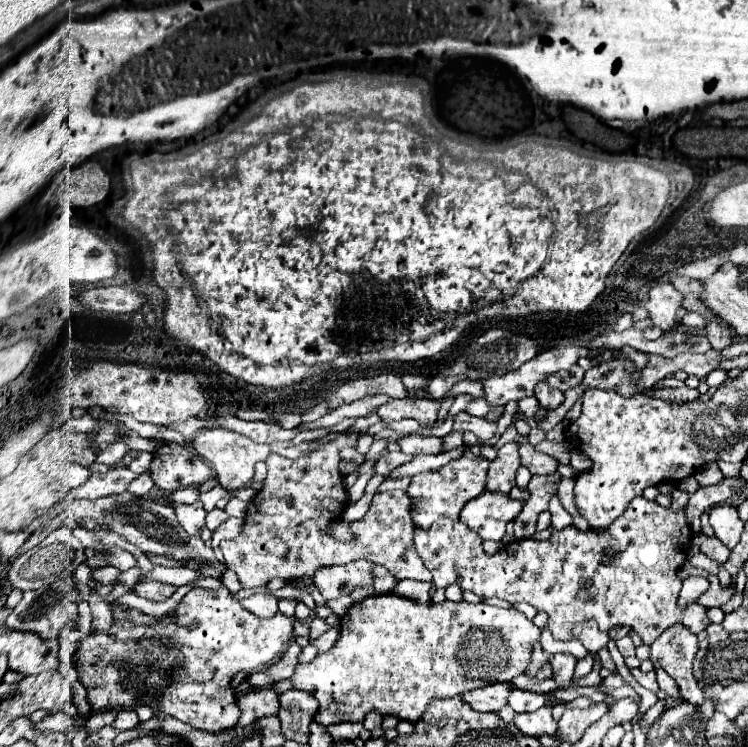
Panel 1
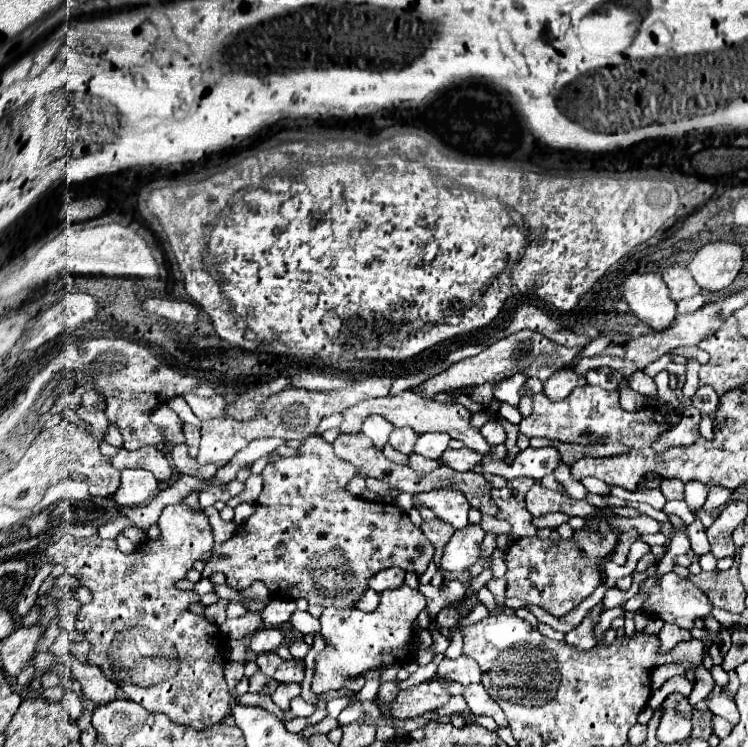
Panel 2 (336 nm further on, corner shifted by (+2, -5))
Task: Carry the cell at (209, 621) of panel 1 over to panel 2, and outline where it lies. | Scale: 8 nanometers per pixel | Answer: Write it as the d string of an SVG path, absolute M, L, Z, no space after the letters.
M182 503L164 507L158 525L162 531L160 539L144 541L128 555L116 549L114 539L76 539L72 575L92 593L92 601L76 613L76 629L84 631L90 643L88 663L98 665L110 681L116 681L130 701L136 701L148 713L164 713L176 725L206 729L220 723L230 711L230 691L224 681L226 655L218 648L223 636L218 635L216 625L188 611L188 605L196 603L198 595L194 591L178 591L174 583L186 576L196 560L207 562L212 557L213 533L202 511L192 513Z

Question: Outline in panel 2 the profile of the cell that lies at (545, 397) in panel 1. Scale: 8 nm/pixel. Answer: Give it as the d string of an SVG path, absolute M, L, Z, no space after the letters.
M560 369L560 373L554 373L544 383L544 393L552 401L562 401L572 393L574 387L584 387L586 377L580 377L578 373L572 373L572 369Z

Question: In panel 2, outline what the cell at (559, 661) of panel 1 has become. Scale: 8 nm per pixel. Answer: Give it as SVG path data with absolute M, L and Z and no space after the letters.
M598 603L596 607L592 607L588 611L588 615L582 619L582 623L578 627L574 627L570 633L566 633L566 643L578 649L592 649L592 645L596 645L596 637L594 637L594 627L600 621L600 615L604 611L604 605Z

